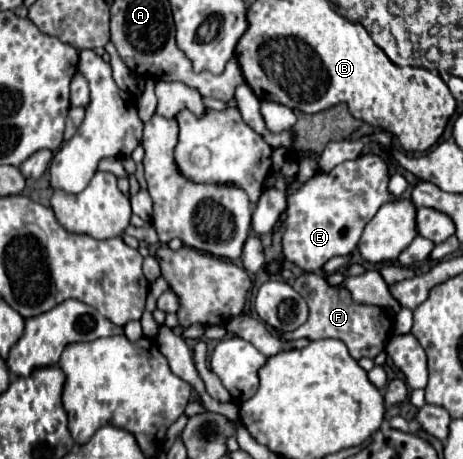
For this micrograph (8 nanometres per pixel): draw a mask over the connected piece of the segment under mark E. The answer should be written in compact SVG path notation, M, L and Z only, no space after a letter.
M373 154L361 156L357 160L347 160L339 166L335 166L331 170L331 174L317 172L305 184L299 184L295 180L291 184L291 188L287 190L287 226L281 236L281 252L283 252L285 260L293 262L295 266L299 266L305 272L319 272L323 268L323 264L327 260L331 260L333 256L351 254L357 248L357 242L359 242L359 236L361 236L365 224L375 216L379 206L389 200L395 200L387 192L387 182L389 182L387 162L381 156L373 156Z

